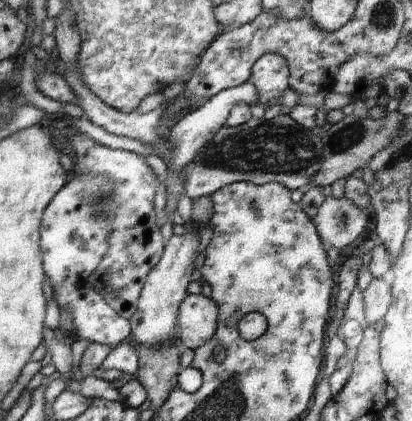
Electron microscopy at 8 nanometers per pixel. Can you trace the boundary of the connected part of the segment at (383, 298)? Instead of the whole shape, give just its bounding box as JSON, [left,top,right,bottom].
[361,277,392,326]

